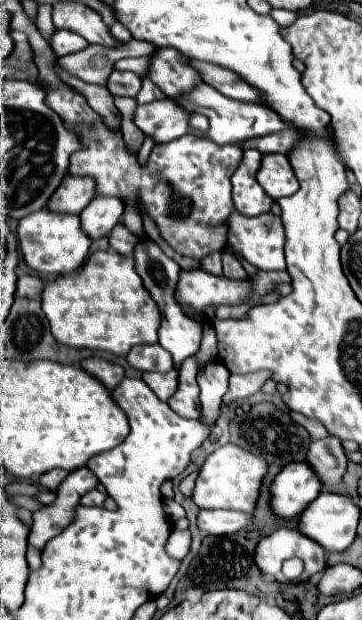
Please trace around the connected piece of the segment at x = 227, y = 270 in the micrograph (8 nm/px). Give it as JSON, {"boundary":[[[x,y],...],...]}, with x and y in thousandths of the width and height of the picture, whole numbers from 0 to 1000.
{"boundary":[[[613,415],[616,442],[633,448],[674,450],[682,445],[682,439],[674,437],[669,424],[652,418],[652,415]]]}

